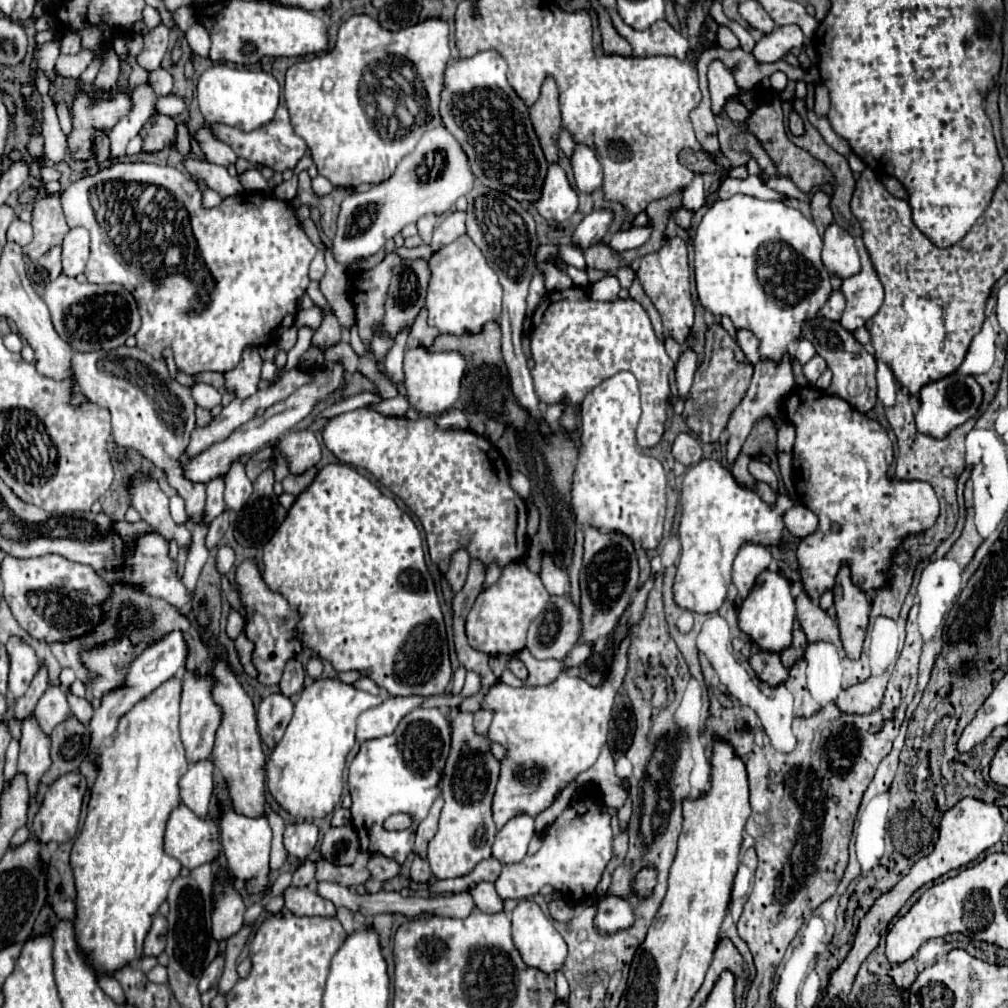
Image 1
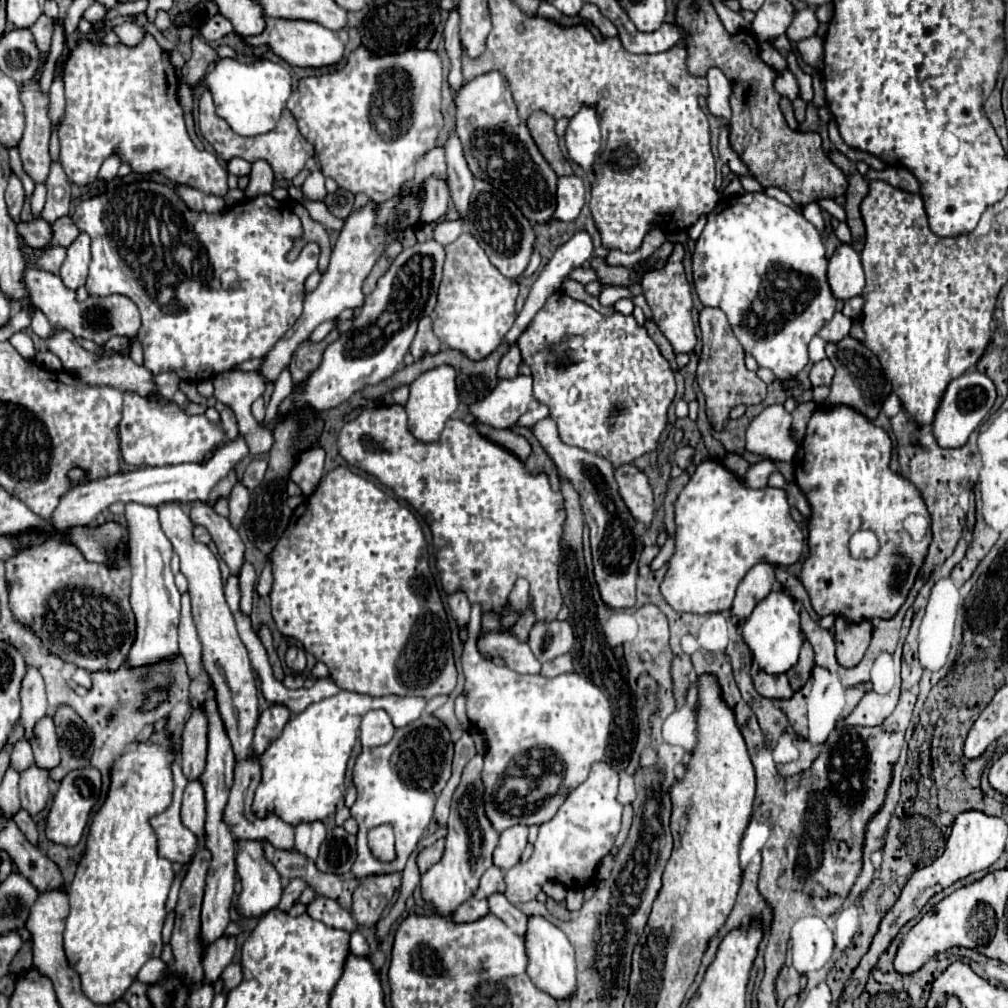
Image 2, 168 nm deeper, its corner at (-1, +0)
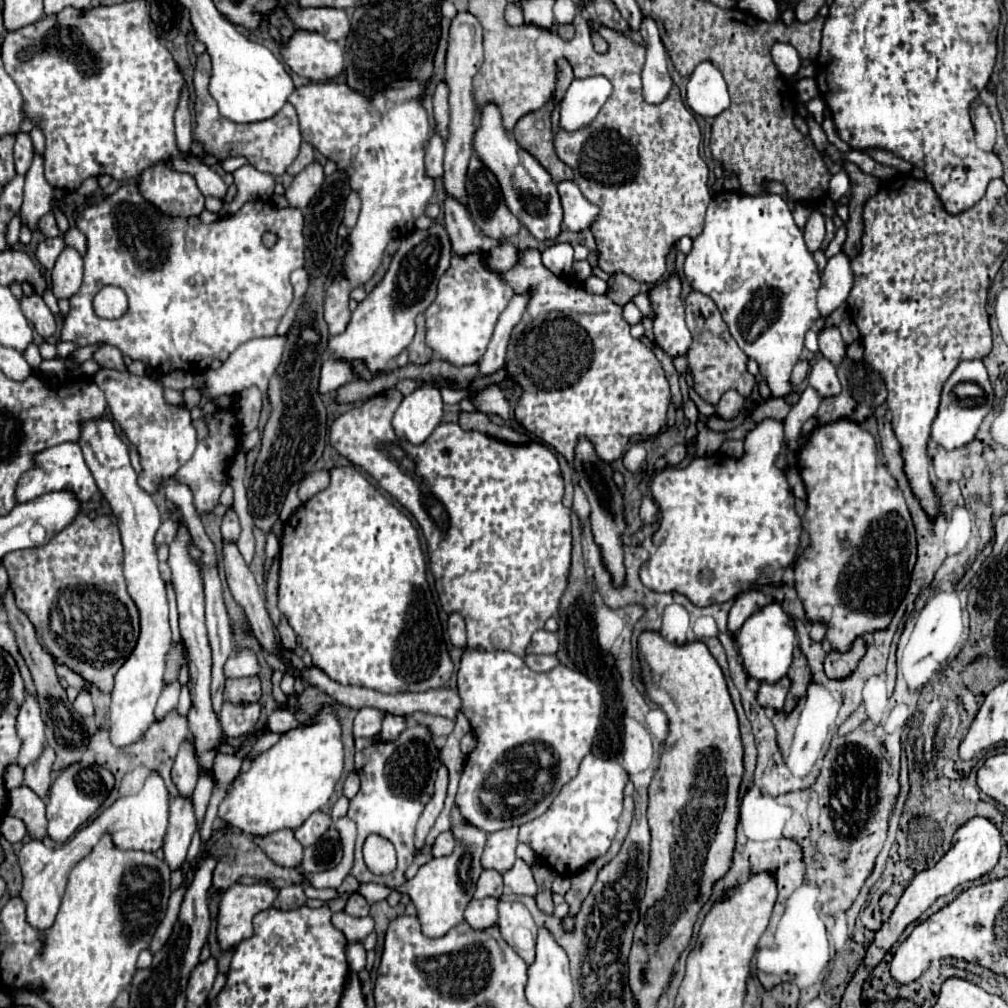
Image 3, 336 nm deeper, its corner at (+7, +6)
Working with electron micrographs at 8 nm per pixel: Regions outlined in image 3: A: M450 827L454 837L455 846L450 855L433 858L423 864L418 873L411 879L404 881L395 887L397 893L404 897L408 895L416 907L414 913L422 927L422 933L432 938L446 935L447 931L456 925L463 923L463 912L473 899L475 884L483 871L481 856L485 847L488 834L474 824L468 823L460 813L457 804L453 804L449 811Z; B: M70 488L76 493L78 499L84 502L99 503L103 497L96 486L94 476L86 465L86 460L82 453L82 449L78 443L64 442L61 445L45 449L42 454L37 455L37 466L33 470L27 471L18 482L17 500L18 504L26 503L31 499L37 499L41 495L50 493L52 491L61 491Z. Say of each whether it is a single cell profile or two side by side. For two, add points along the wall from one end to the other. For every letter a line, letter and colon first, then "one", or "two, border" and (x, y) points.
A: one
B: one

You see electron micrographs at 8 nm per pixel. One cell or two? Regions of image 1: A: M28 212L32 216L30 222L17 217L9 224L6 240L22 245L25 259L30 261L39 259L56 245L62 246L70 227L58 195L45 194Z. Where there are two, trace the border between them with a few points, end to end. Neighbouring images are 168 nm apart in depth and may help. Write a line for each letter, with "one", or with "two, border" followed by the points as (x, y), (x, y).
A: two, border (30, 221), (32, 239), (22, 246)

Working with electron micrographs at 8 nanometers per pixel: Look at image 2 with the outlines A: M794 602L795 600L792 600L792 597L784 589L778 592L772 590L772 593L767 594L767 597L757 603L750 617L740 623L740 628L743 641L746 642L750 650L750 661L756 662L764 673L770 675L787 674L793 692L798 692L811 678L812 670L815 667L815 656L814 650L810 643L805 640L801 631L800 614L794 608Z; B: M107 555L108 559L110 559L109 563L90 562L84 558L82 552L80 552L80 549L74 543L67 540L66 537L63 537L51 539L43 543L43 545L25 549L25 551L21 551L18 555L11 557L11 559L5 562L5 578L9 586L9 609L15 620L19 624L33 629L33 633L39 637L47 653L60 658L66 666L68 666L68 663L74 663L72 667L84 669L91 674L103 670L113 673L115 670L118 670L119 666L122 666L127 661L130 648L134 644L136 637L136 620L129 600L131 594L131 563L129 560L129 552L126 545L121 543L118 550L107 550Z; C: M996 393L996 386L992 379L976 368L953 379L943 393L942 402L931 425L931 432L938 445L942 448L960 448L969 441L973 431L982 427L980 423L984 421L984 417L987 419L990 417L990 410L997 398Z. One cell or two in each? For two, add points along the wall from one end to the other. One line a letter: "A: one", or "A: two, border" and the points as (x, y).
A: two, border (805, 640), (801, 644), (795, 665), (787, 674)
B: one
C: one

